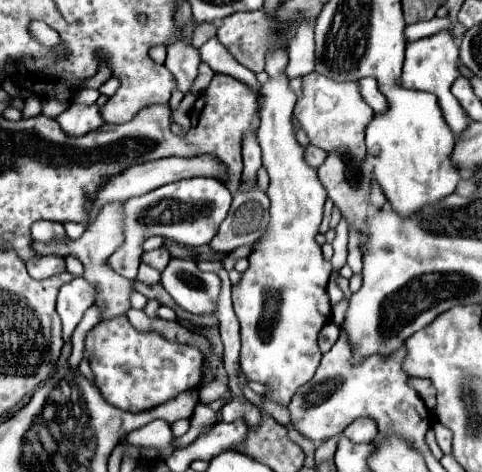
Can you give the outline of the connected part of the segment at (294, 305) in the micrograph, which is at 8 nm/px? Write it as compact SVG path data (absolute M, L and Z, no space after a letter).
M285 41L267 51L265 71L269 81L261 87L263 109L257 139L263 151L263 167L271 177L267 191L271 199L271 221L265 235L257 241L255 251L249 255L249 269L243 273L239 285L233 285L233 307L241 323L239 365L249 381L267 385L267 397L281 405L287 405L297 387L315 375L321 361L317 335L331 315L327 295L331 263L323 259L321 247L315 241L323 219L327 189L321 185L317 169L307 165L305 147L295 139L293 107L297 95L285 75L287 61Z

